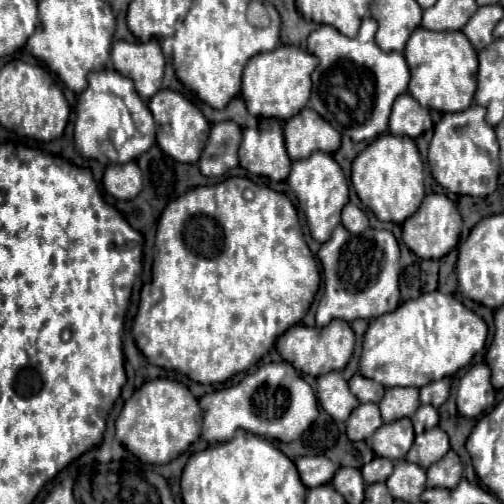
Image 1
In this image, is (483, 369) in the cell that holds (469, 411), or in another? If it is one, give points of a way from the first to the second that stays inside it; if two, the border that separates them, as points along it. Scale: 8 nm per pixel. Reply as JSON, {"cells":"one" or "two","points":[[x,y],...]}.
{"cells":"one","points":[[482,388]]}

